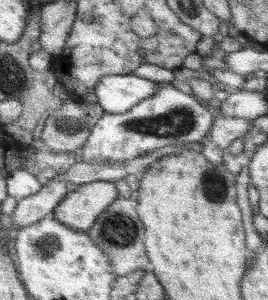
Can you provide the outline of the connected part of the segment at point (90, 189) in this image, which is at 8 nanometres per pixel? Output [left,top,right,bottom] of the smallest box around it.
[53,181,119,231]

